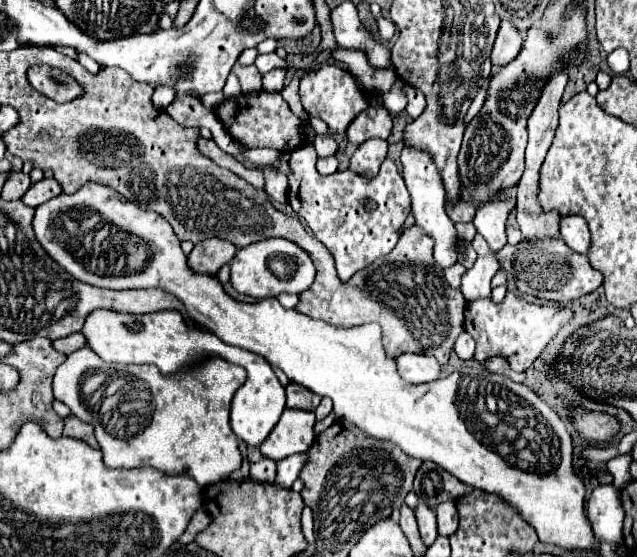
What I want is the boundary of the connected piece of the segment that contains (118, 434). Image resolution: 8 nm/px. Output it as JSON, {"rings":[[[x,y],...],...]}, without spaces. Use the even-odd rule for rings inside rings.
{"rings":[[[81,348],[69,354],[57,368],[53,394],[69,406],[73,416],[95,426],[95,436],[107,468],[153,466],[169,476],[191,476],[199,486],[211,486],[211,482],[229,478],[229,474],[241,466],[239,440],[229,426],[229,406],[235,390],[243,386],[245,378],[247,374],[241,366],[221,358],[211,358],[189,372],[163,376],[155,366],[111,366],[91,348]]]}

